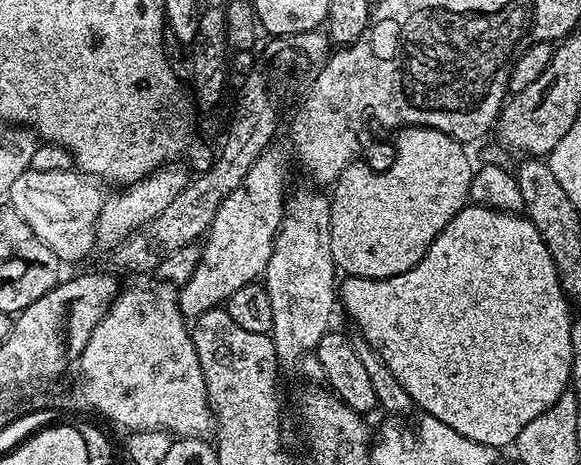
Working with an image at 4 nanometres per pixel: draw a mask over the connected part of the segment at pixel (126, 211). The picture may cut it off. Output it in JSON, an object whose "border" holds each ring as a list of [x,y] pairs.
{"border":[[[182,162],[164,163],[145,178],[135,183],[128,183],[116,195],[108,194],[103,200],[103,208],[99,220],[95,222],[95,242],[99,247],[114,249],[119,243],[125,241],[139,227],[143,227],[151,219],[164,212],[177,195],[185,189],[189,182],[189,174],[182,167]]]}

